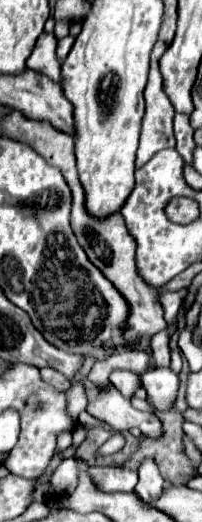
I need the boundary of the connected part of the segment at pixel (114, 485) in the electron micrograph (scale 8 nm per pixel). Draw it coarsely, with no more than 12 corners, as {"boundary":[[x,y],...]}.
{"boundary":[[90,467],[100,491],[134,491],[138,475],[126,467]]}

